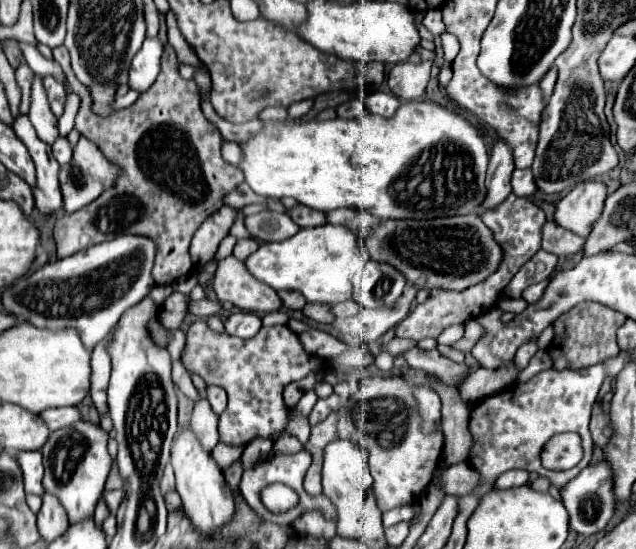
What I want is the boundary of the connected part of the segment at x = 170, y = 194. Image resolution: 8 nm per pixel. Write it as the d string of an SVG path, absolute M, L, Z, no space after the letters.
M170 43L164 45L164 55L162 55L162 71L154 85L138 97L138 101L126 109L120 109L118 113L112 115L112 119L100 119L90 111L90 93L82 83L74 77L70 69L70 57L64 45L54 49L54 59L60 63L64 73L68 75L68 81L72 89L80 97L80 111L76 115L76 125L86 139L96 143L100 151L108 157L110 163L120 167L120 175L114 181L110 189L106 189L96 201L86 205L84 209L64 215L56 219L54 225L54 239L58 247L58 257L68 257L74 255L86 247L98 245L102 241L116 239L118 235L142 235L148 237L156 243L156 261L152 269L152 277L156 285L170 285L178 277L188 275L192 271L192 257L190 257L190 241L196 229L224 205L224 195L236 189L242 181L244 175L234 167L224 163L220 155L220 143L222 135L220 131L206 121L200 109L200 93L198 87L192 79L182 79L178 73L180 59L170 47Z

